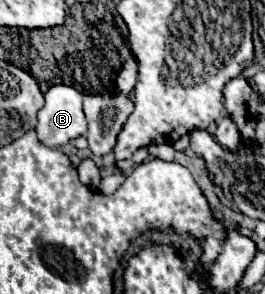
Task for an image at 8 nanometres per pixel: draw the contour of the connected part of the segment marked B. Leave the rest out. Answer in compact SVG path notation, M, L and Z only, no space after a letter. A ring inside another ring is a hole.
M53 85L45 93L45 105L37 115L37 135L47 147L61 147L87 133L83 93L77 87Z

